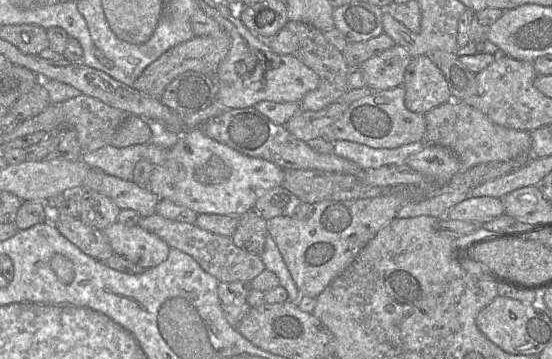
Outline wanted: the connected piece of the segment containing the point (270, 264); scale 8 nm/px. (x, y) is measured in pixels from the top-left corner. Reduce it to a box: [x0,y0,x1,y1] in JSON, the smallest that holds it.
[260,233,301,305]

